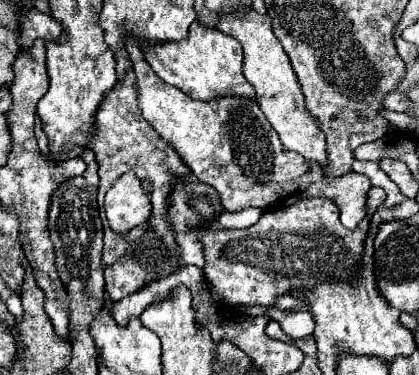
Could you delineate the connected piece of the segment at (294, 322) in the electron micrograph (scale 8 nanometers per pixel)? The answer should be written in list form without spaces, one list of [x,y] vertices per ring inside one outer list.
[[[270,308],[265,315],[279,322],[283,331],[294,340],[310,336],[314,330],[314,322],[312,322],[312,316],[308,312],[288,312]]]

